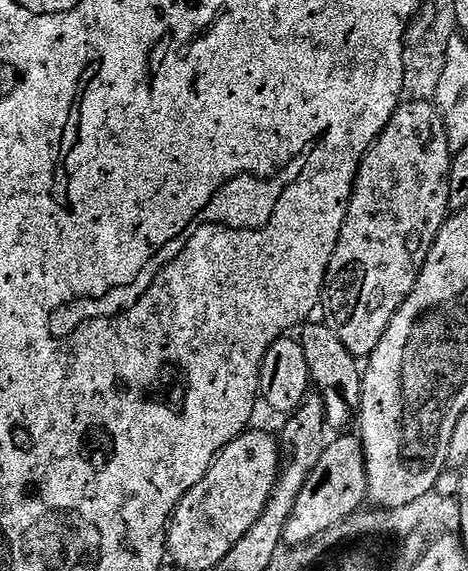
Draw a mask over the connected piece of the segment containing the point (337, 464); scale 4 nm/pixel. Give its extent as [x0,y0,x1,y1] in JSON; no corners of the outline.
[282,434,366,547]

